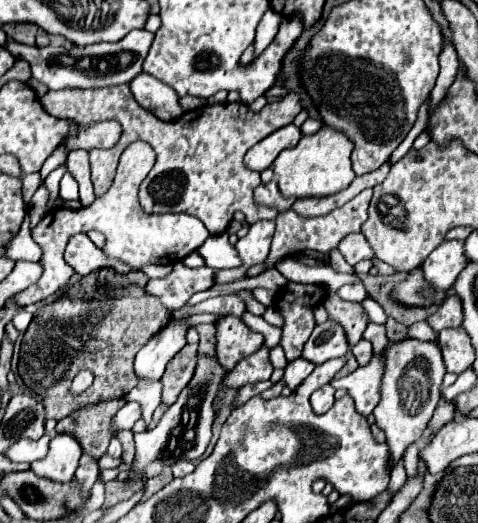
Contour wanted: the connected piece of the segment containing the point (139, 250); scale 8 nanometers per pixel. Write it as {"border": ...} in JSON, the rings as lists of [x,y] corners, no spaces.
{"border":[[[144,142],[130,144],[120,158],[114,184],[106,194],[96,198],[92,206],[80,208],[78,212],[65,207],[56,209],[53,211],[53,216],[48,214],[48,228],[33,228],[32,238],[44,250],[42,260],[40,260],[40,264],[44,266],[44,274],[34,286],[16,294],[16,304],[28,306],[28,304],[42,302],[42,300],[50,298],[52,294],[58,294],[60,290],[64,290],[66,284],[72,282],[76,272],[64,262],[62,254],[64,254],[64,246],[70,240],[70,236],[74,236],[78,232],[88,232],[92,228],[104,232],[108,238],[104,252],[110,258],[124,260],[132,268],[140,268],[146,264],[176,264],[176,262],[184,260],[190,252],[196,252],[204,244],[204,240],[210,236],[210,232],[196,216],[190,216],[190,214],[146,214],[142,210],[142,206],[138,202],[139,186],[142,184],[142,180],[148,176],[148,172],[152,170],[154,160],[156,160],[156,154],[152,152],[150,144],[144,144]]]}

